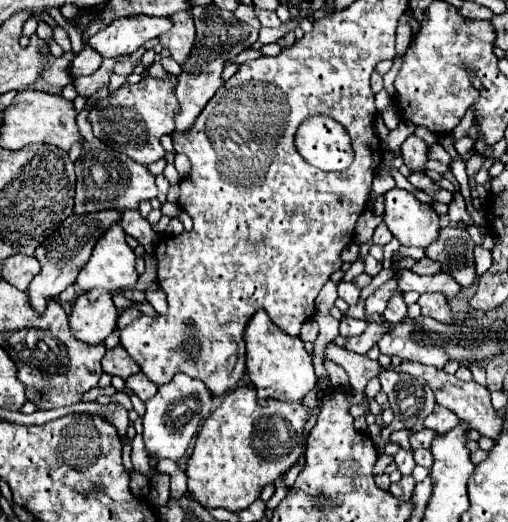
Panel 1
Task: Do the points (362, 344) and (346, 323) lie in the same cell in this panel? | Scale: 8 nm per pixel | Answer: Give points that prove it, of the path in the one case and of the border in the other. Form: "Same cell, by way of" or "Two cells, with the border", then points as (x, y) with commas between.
Two cells, with the border (348, 338), (361, 335), (361, 333), (363, 333), (363, 331), (367, 328), (368, 323)

